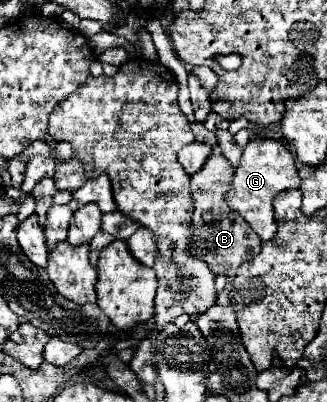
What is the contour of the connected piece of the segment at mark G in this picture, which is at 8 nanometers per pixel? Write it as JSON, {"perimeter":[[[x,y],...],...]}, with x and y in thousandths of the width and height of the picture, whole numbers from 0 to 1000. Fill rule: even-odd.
{"perimeter":[[[777,343],[752,358],[740,398],[734,398],[728,418],[716,423],[716,443],[703,453],[691,498],[697,498],[697,512],[709,522],[722,522],[801,597],[826,597],[826,592],[838,592],[844,567],[850,567],[850,557],[838,547],[832,498],[850,478],[887,473],[887,468],[917,468],[917,438],[905,423],[899,388],[850,348]]]}

